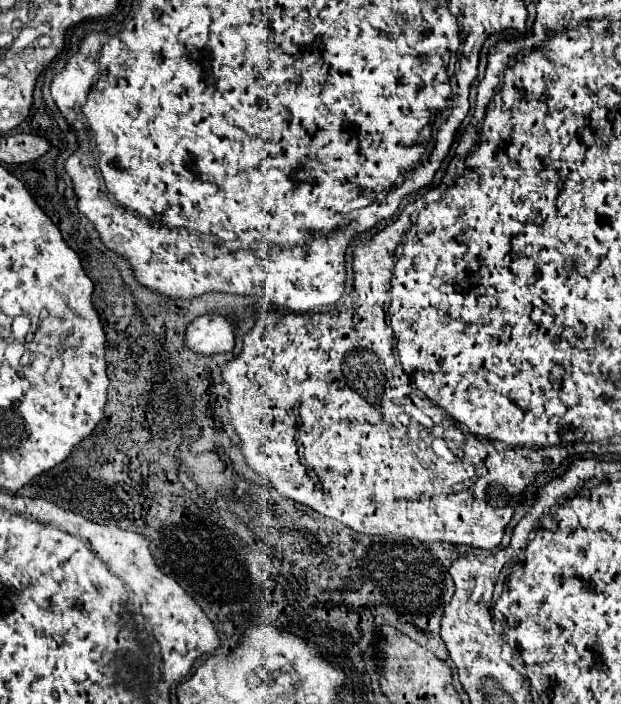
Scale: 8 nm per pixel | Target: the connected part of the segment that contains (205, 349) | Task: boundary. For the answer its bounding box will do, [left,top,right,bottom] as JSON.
[185,315,235,357]

